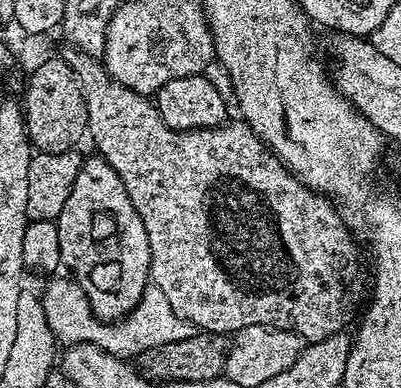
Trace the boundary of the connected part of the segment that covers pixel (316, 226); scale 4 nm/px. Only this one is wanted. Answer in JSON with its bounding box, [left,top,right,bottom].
[60,46,368,343]

